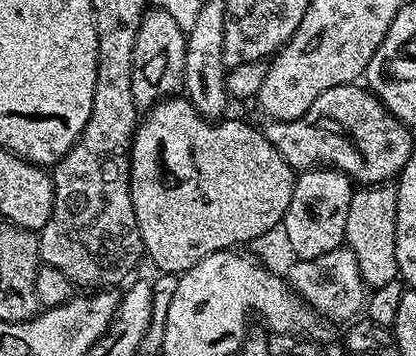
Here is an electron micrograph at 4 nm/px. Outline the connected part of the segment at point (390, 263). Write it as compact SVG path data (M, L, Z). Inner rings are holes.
M392 183L361 186L354 191L347 214L345 244L359 262L359 274L370 289L387 286L398 279L395 258L395 214L397 213L397 190Z

